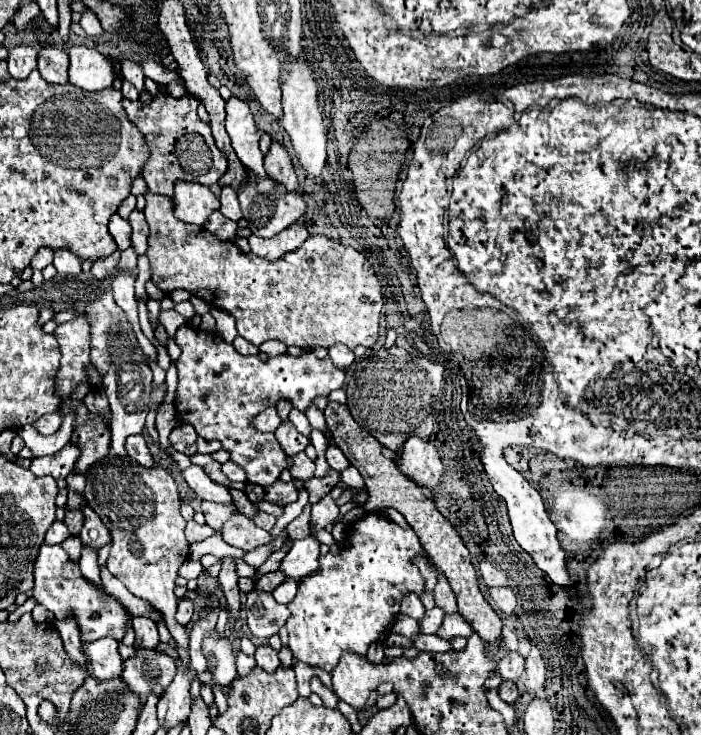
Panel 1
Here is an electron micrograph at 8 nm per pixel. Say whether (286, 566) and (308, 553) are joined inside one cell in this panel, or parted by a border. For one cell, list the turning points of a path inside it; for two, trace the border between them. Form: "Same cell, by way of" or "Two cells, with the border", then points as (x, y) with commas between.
Same cell, by way of (297, 563)

